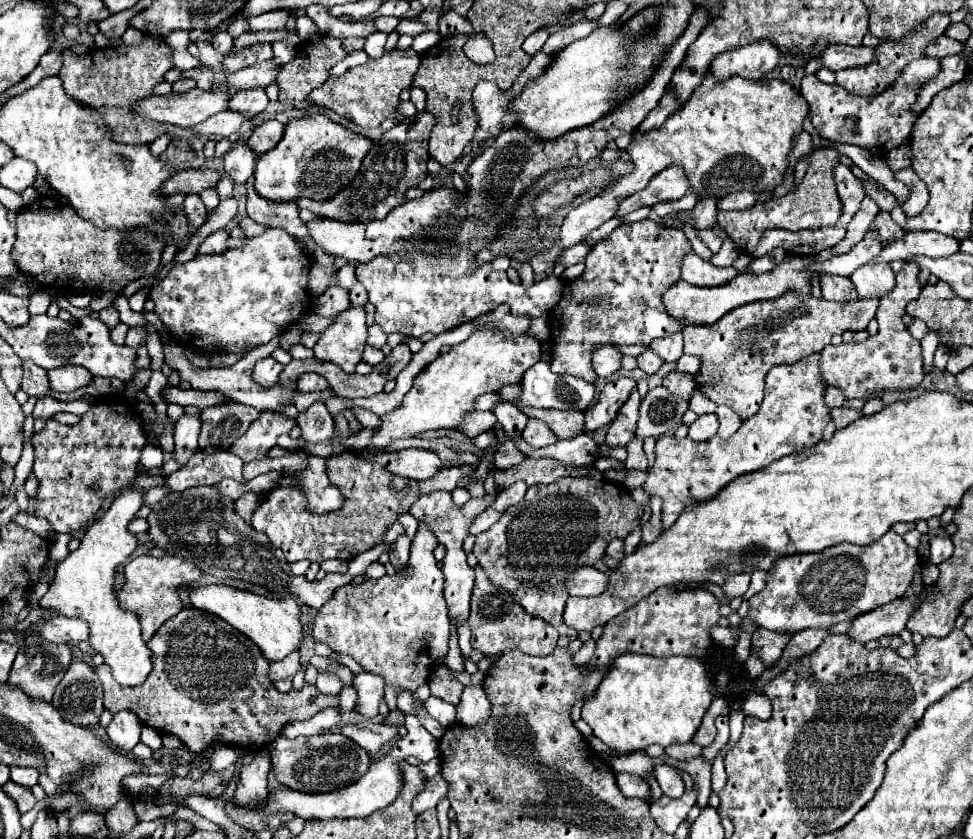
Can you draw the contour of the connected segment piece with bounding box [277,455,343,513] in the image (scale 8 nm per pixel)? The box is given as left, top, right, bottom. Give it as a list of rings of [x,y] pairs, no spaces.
[[[309,455],[307,469],[297,475],[281,475],[277,487],[299,487],[311,513],[331,513],[343,507],[341,491],[327,479],[325,457]]]

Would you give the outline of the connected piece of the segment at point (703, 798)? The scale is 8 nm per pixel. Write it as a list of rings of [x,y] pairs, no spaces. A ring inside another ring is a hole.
[[[703,755],[689,759],[689,761],[677,761],[676,759],[664,756],[661,758],[652,758],[654,766],[667,764],[669,766],[681,769],[689,773],[695,781],[697,787],[697,805],[703,809],[709,805],[709,795],[711,795],[711,761],[707,761]]]

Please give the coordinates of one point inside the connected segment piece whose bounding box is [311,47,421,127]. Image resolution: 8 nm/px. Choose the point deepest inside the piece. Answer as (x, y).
(367, 95)

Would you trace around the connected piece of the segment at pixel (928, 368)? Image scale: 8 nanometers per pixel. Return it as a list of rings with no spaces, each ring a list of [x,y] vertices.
[[[933,331],[927,333],[925,341],[921,341],[921,347],[923,347],[923,357],[925,357],[925,373],[931,373],[935,369],[935,363],[933,363],[933,357],[935,357],[935,349],[937,349],[939,341],[937,341],[937,335]]]

